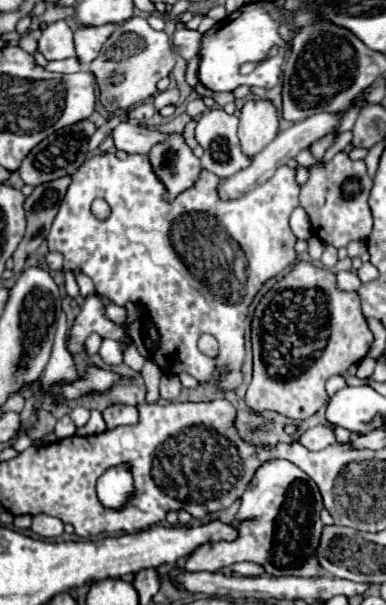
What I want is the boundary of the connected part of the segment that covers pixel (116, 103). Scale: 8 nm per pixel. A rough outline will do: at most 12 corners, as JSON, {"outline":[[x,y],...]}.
{"outline":[[118,24],[90,64],[106,112],[156,94],[170,74],[166,32]]}

